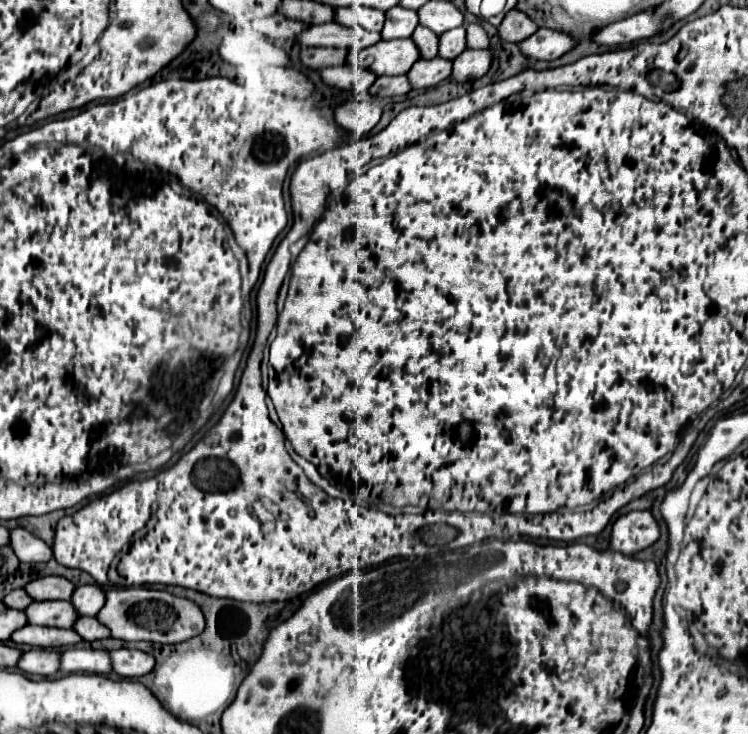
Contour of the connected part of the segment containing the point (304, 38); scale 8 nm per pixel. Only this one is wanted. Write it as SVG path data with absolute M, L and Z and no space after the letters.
M335 22L307 26L299 36L301 46L333 46L347 50L361 50L381 40L379 32L367 32L361 26L341 26Z

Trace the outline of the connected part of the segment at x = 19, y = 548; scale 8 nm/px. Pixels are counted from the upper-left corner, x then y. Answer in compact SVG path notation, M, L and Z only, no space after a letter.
M25 528L11 530L9 544L21 562L29 562L29 564L31 562L47 562L53 556L53 550L43 540L39 540L31 532L27 532Z

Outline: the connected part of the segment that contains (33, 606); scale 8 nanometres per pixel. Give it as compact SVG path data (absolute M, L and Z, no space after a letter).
M31 602L25 614L29 624L55 628L71 628L79 616L71 602Z

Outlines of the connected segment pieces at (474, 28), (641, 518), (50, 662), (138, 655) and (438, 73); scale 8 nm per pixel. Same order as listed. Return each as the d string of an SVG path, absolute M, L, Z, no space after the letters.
M469 24L467 26L467 48L487 48L489 38L481 24Z
M629 512L613 522L609 548L621 554L635 554L651 546L657 538L659 526L651 512Z
M33 648L21 654L17 668L27 674L35 674L35 676L51 676L59 668L59 652Z
M121 648L121 650L111 650L109 656L113 672L121 678L139 678L143 674L149 674L155 666L155 658L141 650Z
M419 58L407 72L407 78L411 80L413 88L431 88L431 86L437 86L439 82L447 80L449 74L451 74L451 60Z

